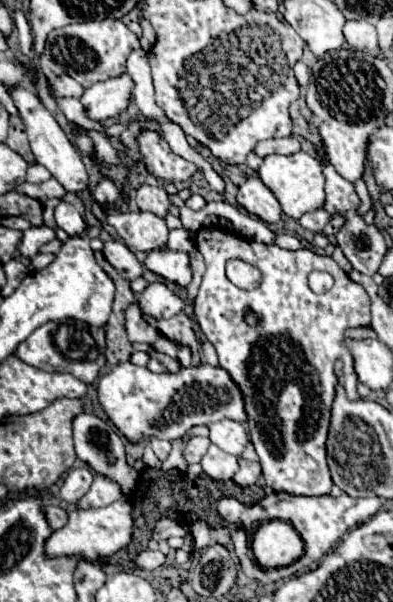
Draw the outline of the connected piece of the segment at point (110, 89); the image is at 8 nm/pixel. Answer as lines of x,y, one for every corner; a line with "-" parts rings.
120,75
108,81
98,81
84,91
80,103
86,109
86,115
98,123
118,117
130,103
134,83
128,75

